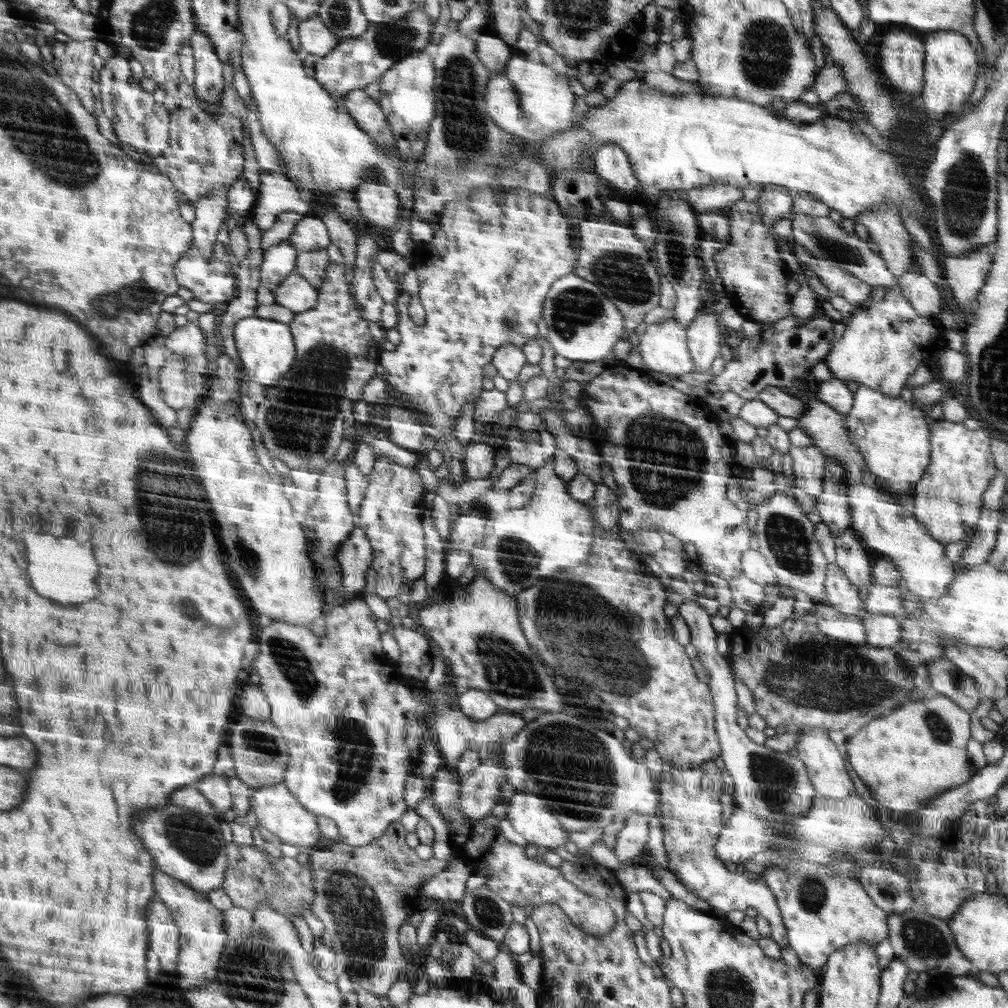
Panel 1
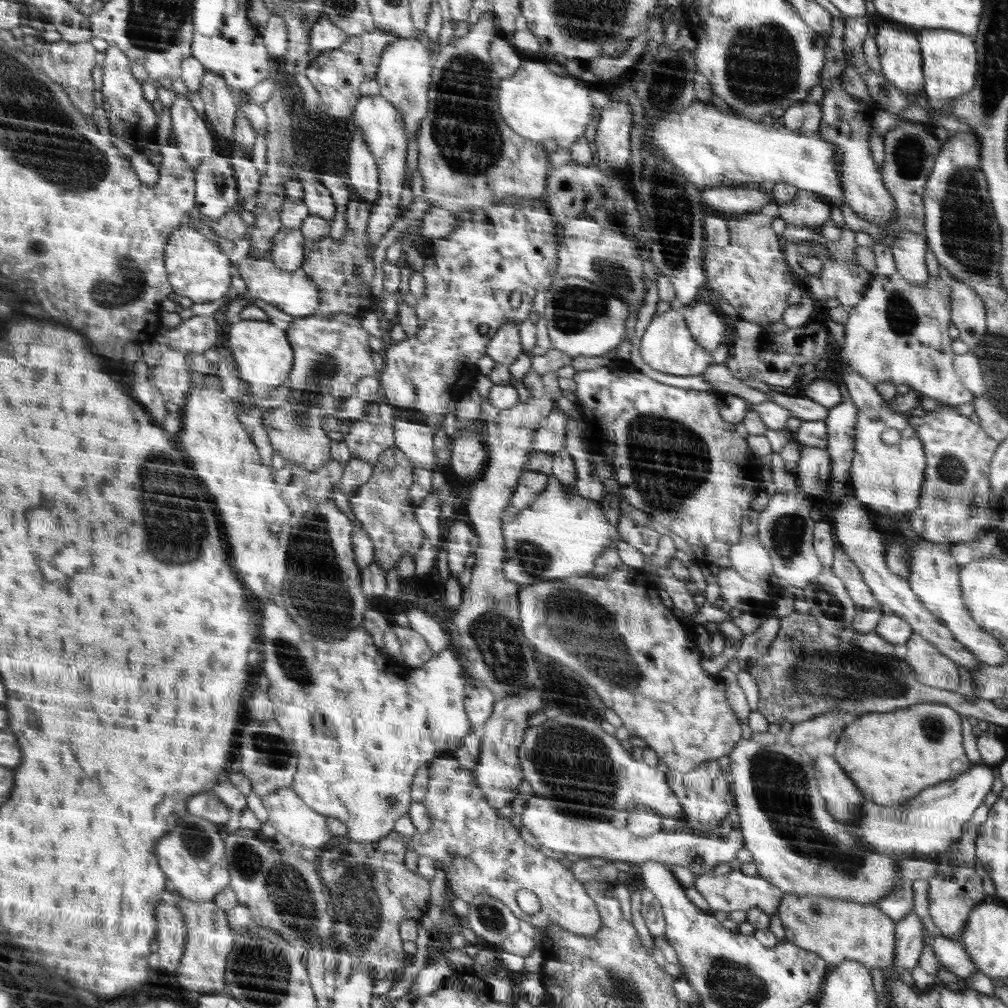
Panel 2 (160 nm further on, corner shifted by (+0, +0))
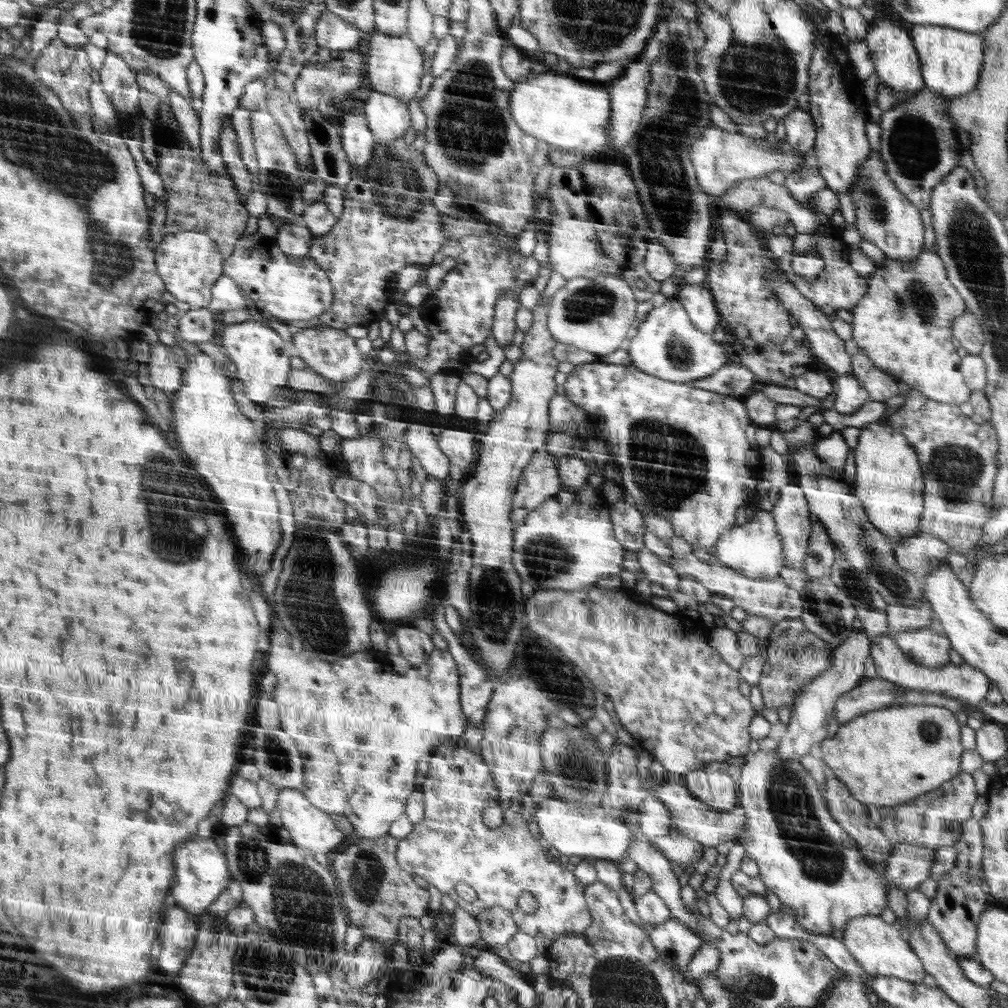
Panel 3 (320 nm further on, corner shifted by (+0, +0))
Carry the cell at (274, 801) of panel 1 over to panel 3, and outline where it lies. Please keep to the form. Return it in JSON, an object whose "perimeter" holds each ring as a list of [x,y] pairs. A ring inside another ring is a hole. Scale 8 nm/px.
{"perimeter":[[[280,789],[275,809],[280,811],[282,818],[280,826],[286,828],[290,833],[290,842],[293,842],[300,849],[310,851],[313,854],[326,854],[331,857],[333,855],[332,850],[336,850],[344,840],[344,834],[337,827],[332,814],[315,806],[299,789]]]}

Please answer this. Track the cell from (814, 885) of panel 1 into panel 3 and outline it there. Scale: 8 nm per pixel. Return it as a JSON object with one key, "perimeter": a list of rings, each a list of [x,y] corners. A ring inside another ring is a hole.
{"perimeter":[[[864,915],[853,918],[840,938],[845,942],[850,954],[867,972],[869,979],[875,976],[892,975],[913,983],[922,982],[926,971],[920,957],[913,951],[913,947],[905,939],[901,929],[895,923],[888,924],[882,917]]]}

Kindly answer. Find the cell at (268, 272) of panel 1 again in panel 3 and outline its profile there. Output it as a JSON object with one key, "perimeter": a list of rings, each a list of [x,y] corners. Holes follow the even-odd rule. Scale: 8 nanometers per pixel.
{"perimeter":[[[291,222],[277,229],[276,241],[286,256],[306,257],[314,243],[314,235],[304,223]]]}

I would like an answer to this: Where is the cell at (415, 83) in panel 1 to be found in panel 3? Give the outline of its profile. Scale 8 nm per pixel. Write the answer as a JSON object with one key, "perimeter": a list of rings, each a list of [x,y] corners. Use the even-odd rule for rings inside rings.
{"perimeter":[[[378,31],[364,36],[364,40],[366,68],[368,68],[365,82],[369,82],[374,91],[395,96],[408,105],[408,102],[415,98],[414,94],[420,86],[420,78],[422,78],[422,72],[425,69],[422,50],[418,48],[417,44],[414,44],[414,41],[410,40],[407,34],[392,36]]]}

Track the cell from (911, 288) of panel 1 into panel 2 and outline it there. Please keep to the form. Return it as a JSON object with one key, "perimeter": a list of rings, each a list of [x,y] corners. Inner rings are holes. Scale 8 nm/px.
{"perimeter":[[[897,231],[897,238],[891,246],[897,273],[908,284],[924,286],[930,278],[924,258],[928,241],[922,234],[908,231]]]}

